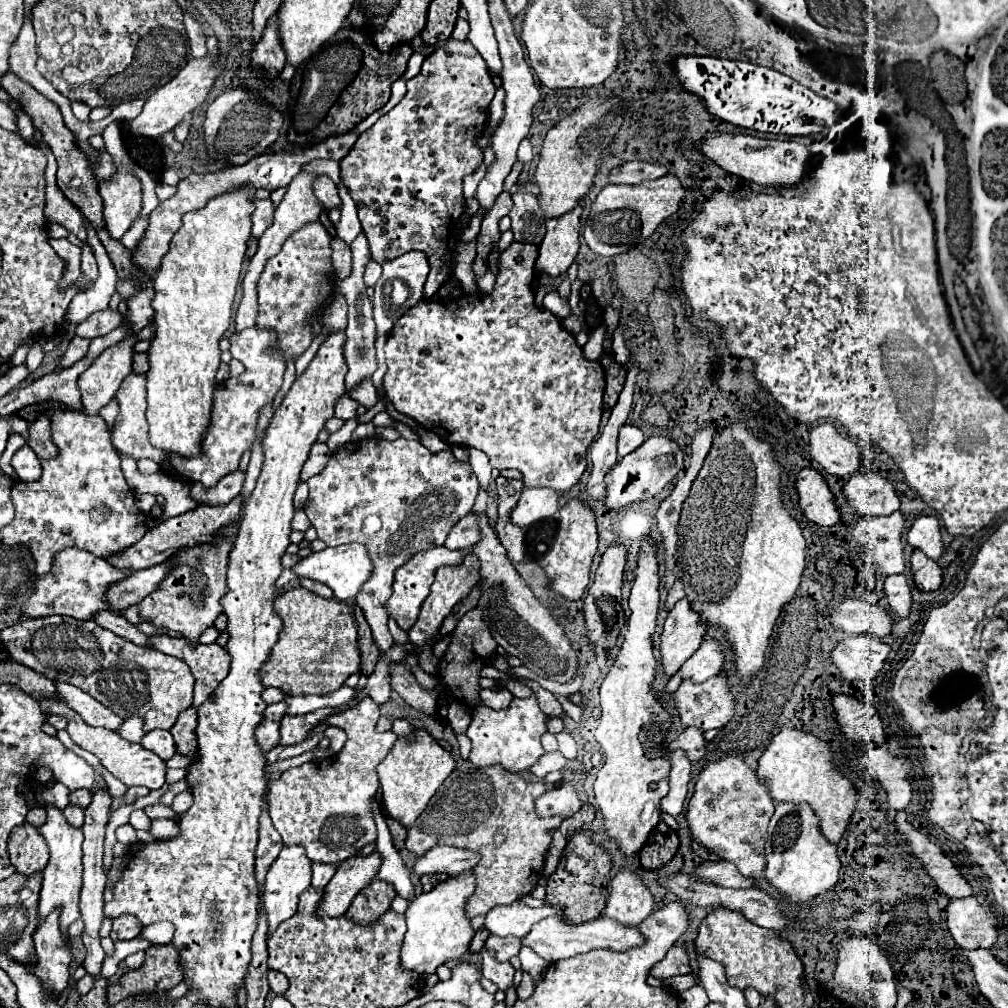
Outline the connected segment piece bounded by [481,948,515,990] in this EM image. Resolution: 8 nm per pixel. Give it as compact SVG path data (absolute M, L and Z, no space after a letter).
M487 948L481 950L483 956L483 976L489 978L493 984L497 984L501 990L507 990L509 986L513 986L513 966L509 962L499 962L495 958L495 952L489 952Z

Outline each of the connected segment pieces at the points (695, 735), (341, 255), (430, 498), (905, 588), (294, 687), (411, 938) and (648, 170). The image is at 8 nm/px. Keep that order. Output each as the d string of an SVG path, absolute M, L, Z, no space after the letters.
M685 728L675 742L671 742L671 750L683 748L687 752L687 758L691 762L699 762L705 756L707 740L703 736L701 728Z
M333 238L331 240L331 250L333 250L333 274L337 280L347 278L351 274L351 250L347 242Z
M367 438L359 442L351 442L345 448L331 454L331 460L327 468L319 474L307 480L309 486L309 498L305 502L305 514L311 522L311 526L317 530L319 540L323 540L327 546L341 546L349 542L361 542L367 546L369 556L373 560L373 578L365 582L361 592L357 594L355 602L363 610L367 624L371 626L371 634L375 640L375 646L381 652L387 652L395 642L387 630L387 610L385 602L393 594L393 576L395 570L401 568L413 554L421 550L429 550L435 546L443 546L449 530L471 512L477 492L479 492L479 480L473 474L471 466L467 462L459 462L451 450L443 452L429 452L425 446L421 446L417 440L405 440L399 438L395 442L383 440L383 438Z
M897 574L897 576L887 576L885 580L885 596L891 604L891 610L895 616L899 618L907 618L911 612L911 582L905 574Z
M295 588L275 600L275 612L283 618L285 628L273 646L269 664L261 670L265 686L279 688L287 696L329 694L359 670L357 622L349 604L337 598L317 596L305 588Z
M469 870L447 878L445 882L437 884L431 892L417 896L409 904L405 912L407 934L401 948L403 968L415 970L419 974L433 974L439 964L459 960L469 950L475 932L471 928L471 920L465 916L465 904L473 892L475 892L475 876Z
M625 162L621 168L615 168L609 176L611 182L621 184L641 184L645 180L657 180L661 176L669 174L665 166L649 164L649 162Z

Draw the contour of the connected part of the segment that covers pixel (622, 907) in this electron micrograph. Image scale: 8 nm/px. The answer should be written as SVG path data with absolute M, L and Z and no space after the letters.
M621 868L611 880L611 892L603 914L623 926L639 926L655 908L653 894L643 884L641 876L631 868Z

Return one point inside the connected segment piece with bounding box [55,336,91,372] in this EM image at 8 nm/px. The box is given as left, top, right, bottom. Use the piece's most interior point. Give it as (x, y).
(77, 348)

